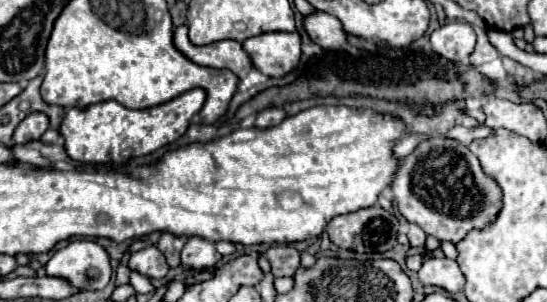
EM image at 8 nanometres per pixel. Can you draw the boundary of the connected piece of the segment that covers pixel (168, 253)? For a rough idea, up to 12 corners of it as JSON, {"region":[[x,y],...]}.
{"region":[[161,234],[157,248],[167,264],[177,268],[187,236]]}

